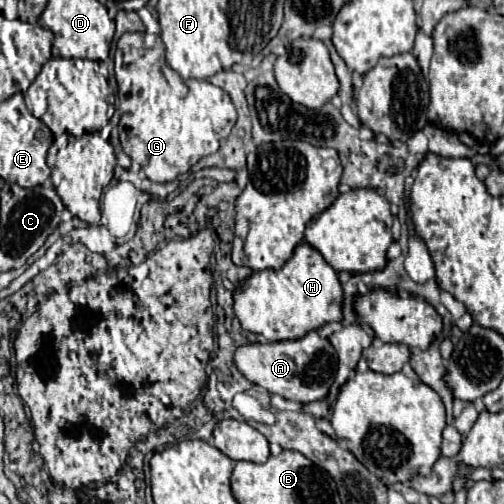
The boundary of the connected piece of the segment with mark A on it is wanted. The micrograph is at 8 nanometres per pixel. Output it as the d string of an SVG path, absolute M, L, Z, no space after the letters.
M313 332L297 342L245 344L235 352L235 366L249 382L263 386L271 394L279 394L285 400L309 404L329 396L329 388L335 380L337 370L337 352L329 340Z

